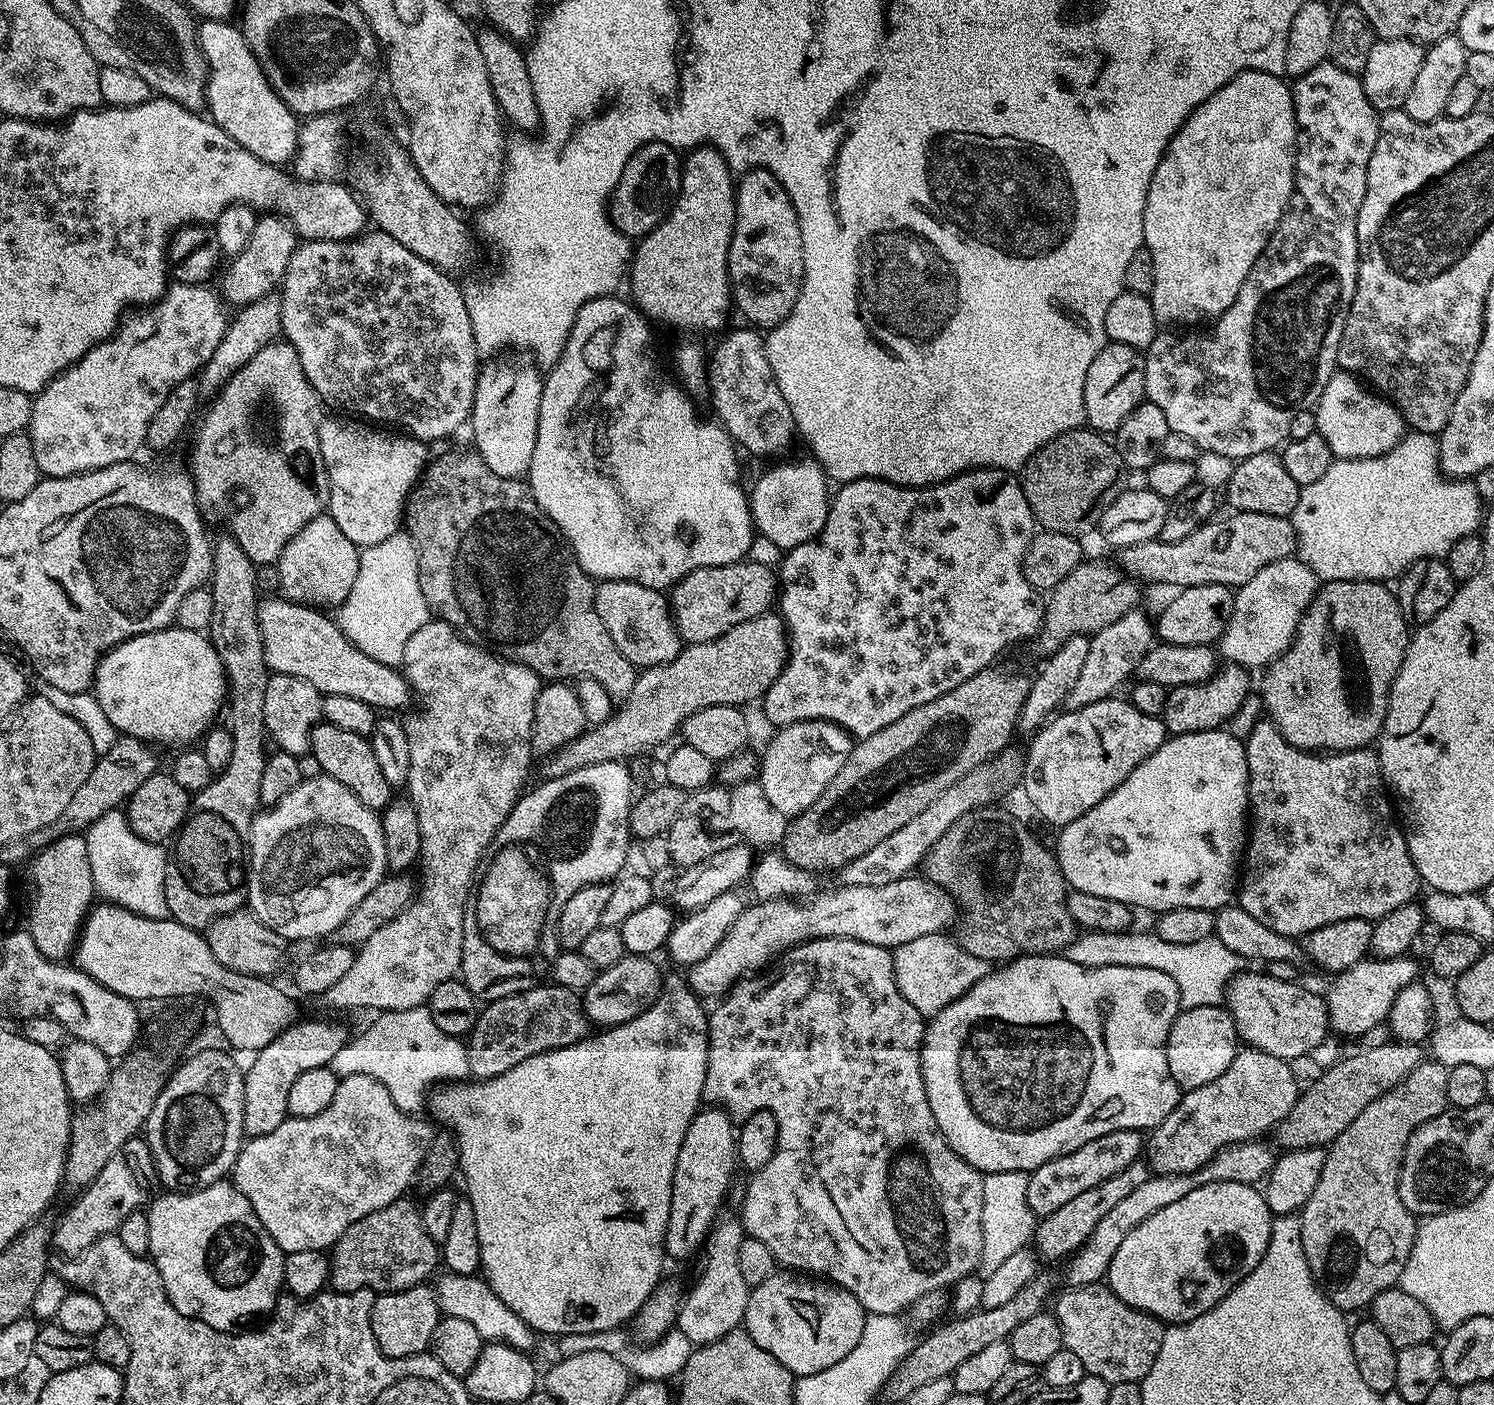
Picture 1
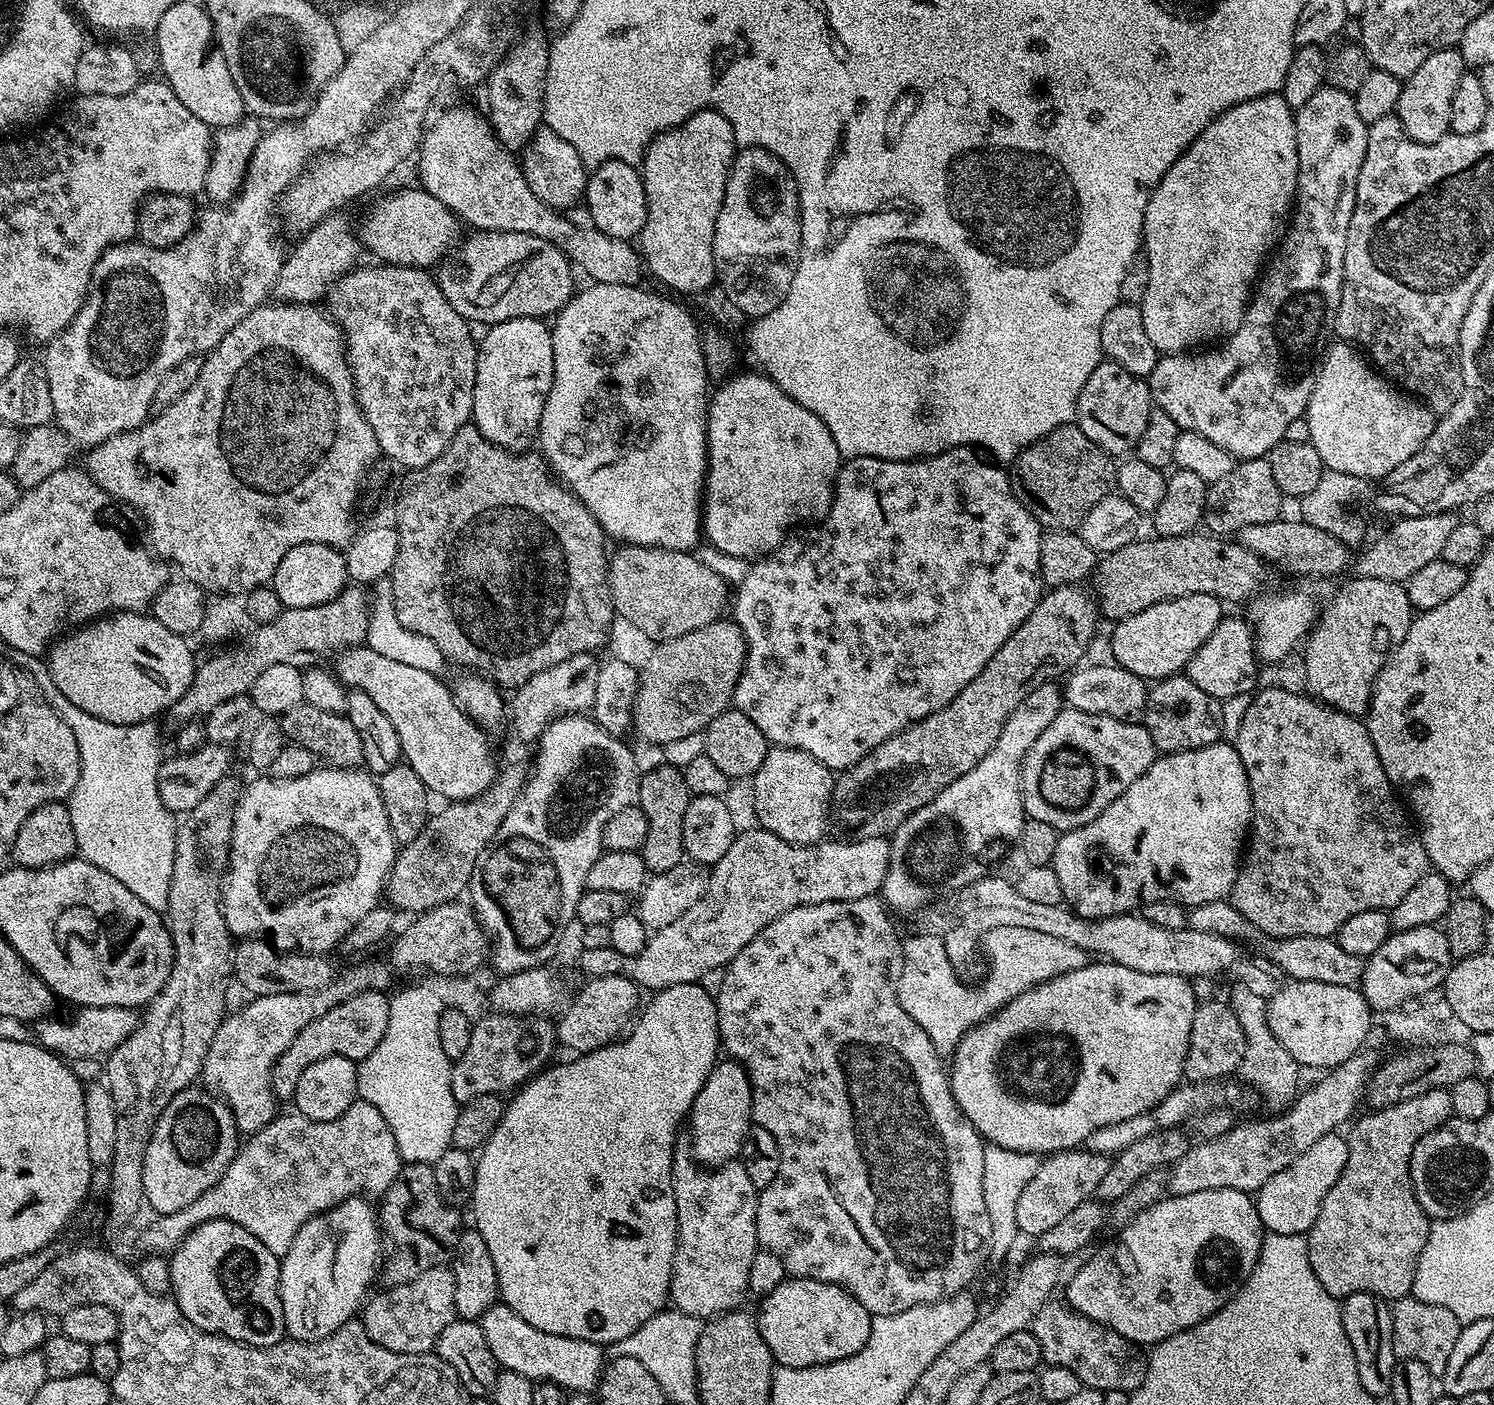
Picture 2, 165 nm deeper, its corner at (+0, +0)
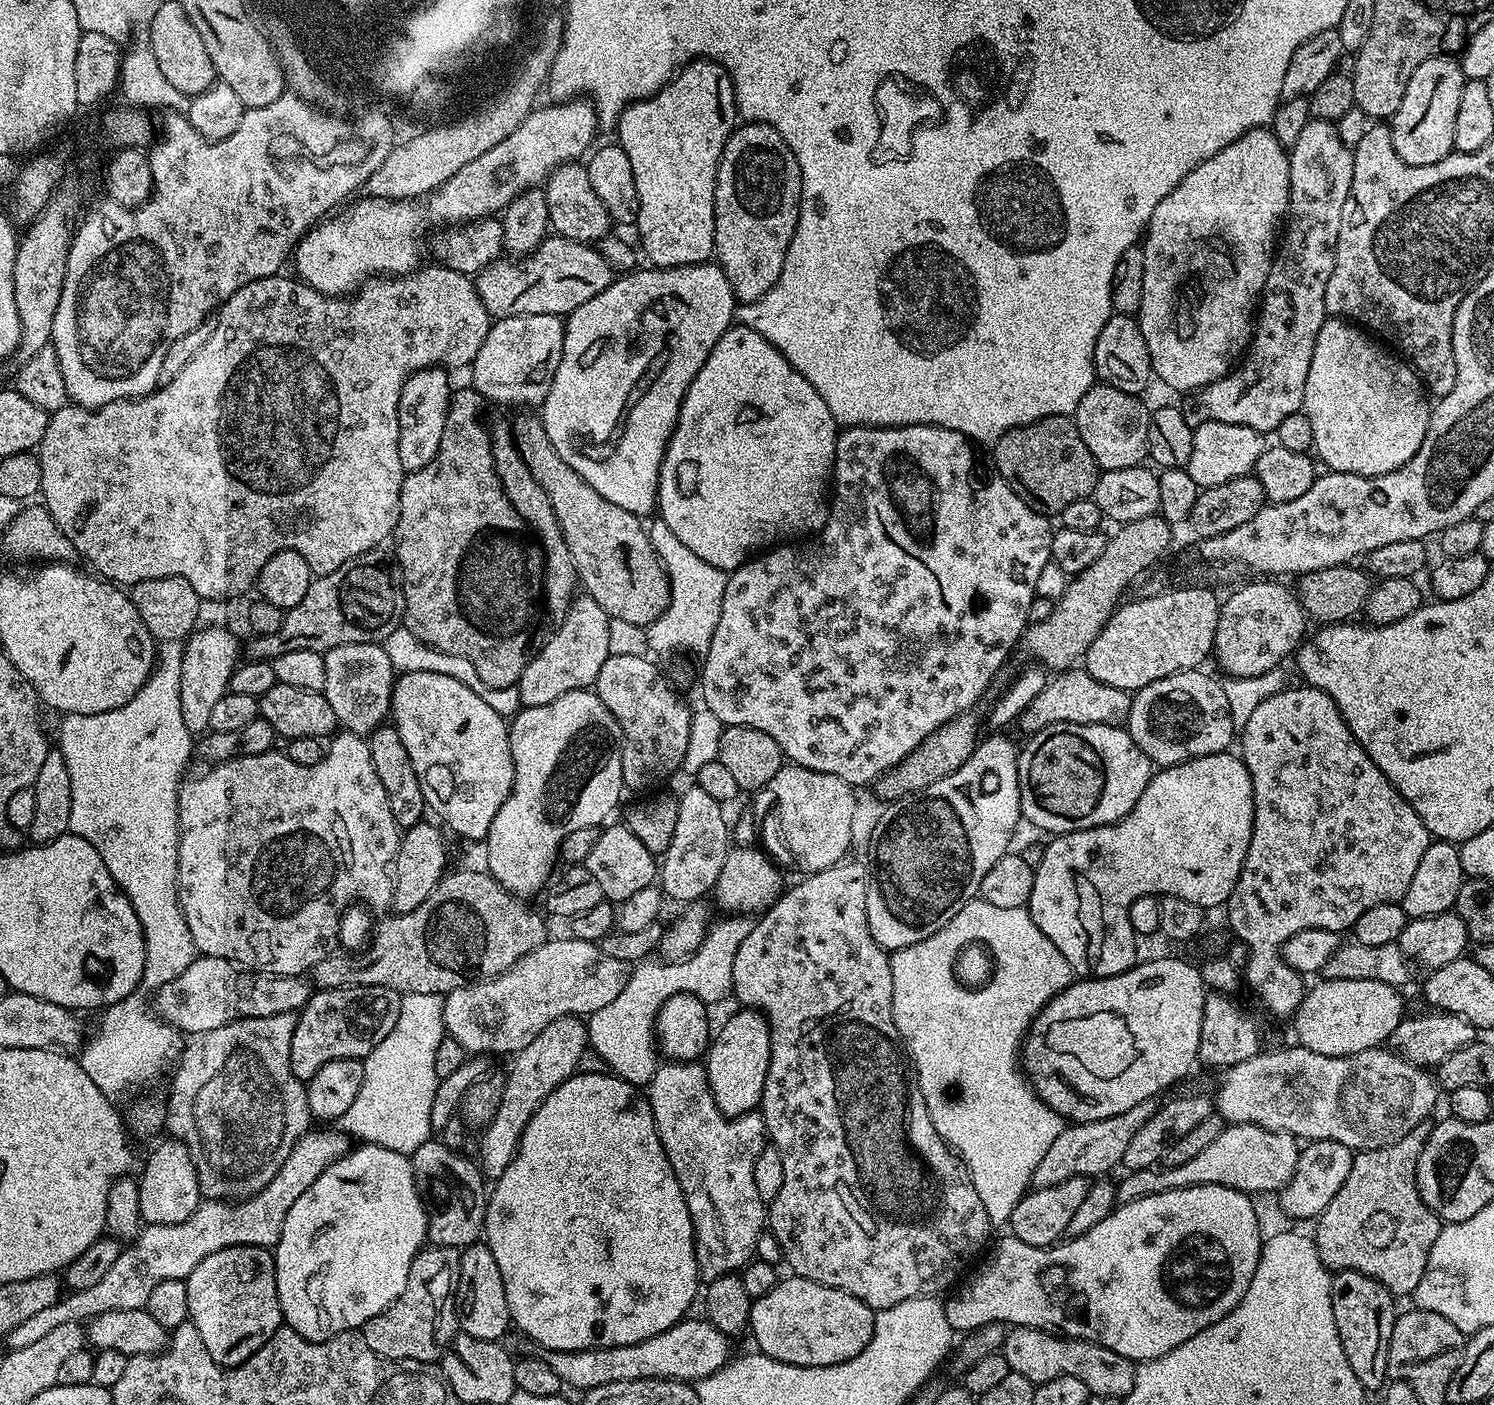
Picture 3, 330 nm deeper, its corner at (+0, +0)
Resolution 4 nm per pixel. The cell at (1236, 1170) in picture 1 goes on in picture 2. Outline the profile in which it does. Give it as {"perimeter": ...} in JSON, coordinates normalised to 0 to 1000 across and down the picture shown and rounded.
{"perimeter":[[[909,748],[901,753],[901,756],[888,761],[882,772],[877,772],[876,775],[873,774],[859,791],[849,793],[847,797],[838,797],[836,800],[825,799],[817,809],[804,811],[804,814],[799,814],[794,819],[794,821],[791,821],[791,824],[788,824],[788,827],[786,827],[784,831],[781,832],[781,851],[793,851],[802,850],[805,847],[829,847],[836,850],[843,848],[845,843],[850,841],[850,838],[855,836],[855,833],[861,833],[861,830],[863,830],[863,827],[870,823],[878,814],[882,813],[882,810],[895,805],[898,802],[896,800],[902,801],[906,796],[905,791],[910,783],[911,785],[916,774],[916,769],[922,757],[922,752],[916,748]]]}

